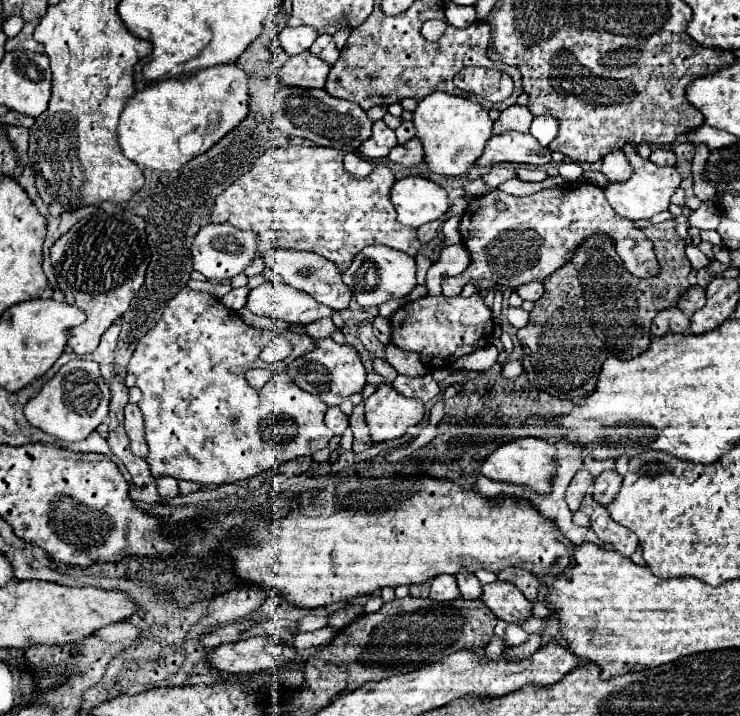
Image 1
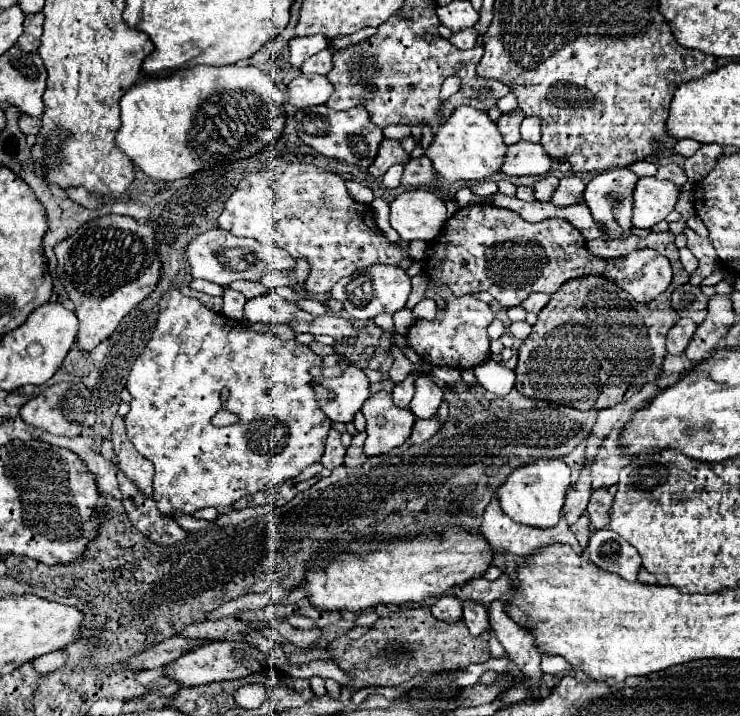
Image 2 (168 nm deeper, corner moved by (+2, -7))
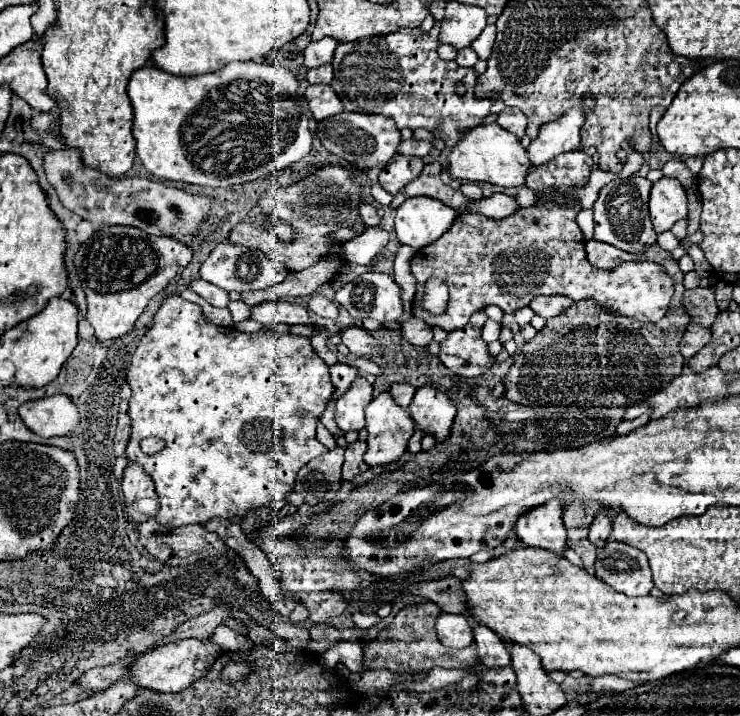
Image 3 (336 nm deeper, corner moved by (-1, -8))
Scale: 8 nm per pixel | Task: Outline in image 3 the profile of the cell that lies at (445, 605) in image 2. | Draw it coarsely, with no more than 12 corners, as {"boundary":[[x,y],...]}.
{"boundary":[[440,613],[436,635],[442,645],[462,649],[472,643],[466,615]]}

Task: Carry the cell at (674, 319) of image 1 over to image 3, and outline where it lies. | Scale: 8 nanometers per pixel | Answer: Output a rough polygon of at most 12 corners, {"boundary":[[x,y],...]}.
{"boundary":[[690,323],[680,341],[680,353],[690,359],[712,331]]}

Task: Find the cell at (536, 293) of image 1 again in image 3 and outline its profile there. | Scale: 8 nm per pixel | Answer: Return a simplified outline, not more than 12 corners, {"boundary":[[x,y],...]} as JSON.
{"boundary":[[568,297],[532,299],[530,309],[550,319],[570,307]]}

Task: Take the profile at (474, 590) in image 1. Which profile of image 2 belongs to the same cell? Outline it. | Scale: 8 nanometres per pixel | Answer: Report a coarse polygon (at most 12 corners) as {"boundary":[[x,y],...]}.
{"boundary":[[463,602],[463,620],[473,636],[489,630],[487,608]]}

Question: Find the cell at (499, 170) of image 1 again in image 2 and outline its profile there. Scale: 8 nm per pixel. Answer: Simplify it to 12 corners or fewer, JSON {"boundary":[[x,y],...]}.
{"boundary":[[473,182],[471,192],[477,196],[491,196],[497,192],[495,182]]}

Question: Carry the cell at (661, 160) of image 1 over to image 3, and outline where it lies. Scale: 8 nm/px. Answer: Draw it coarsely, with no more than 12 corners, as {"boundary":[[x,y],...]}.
{"boundary":[[682,159],[662,167],[664,177],[676,177],[684,189],[694,187],[696,175]]}

